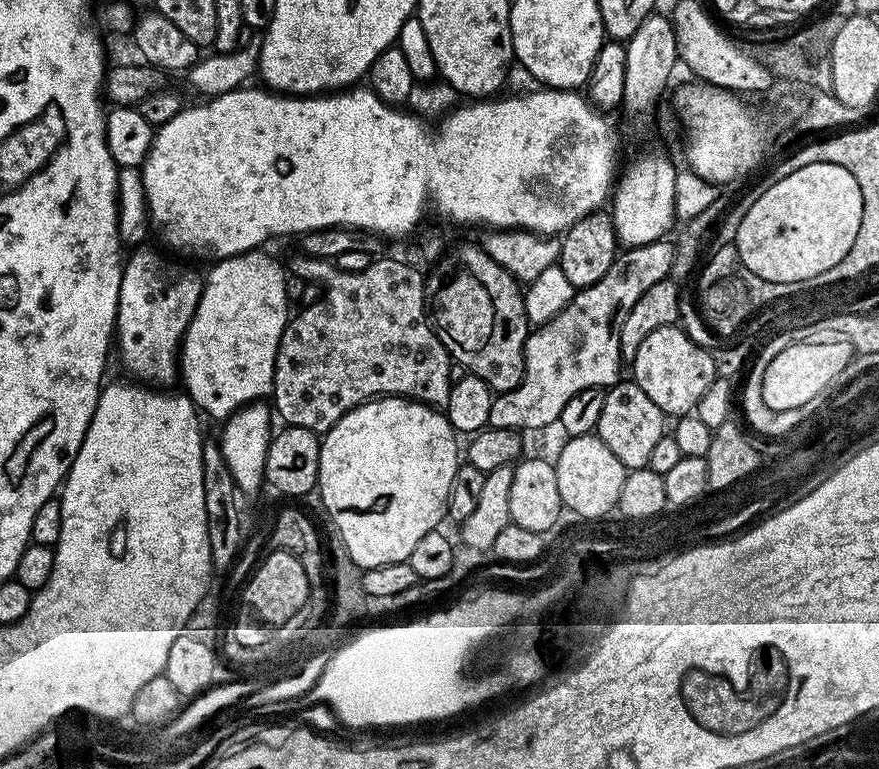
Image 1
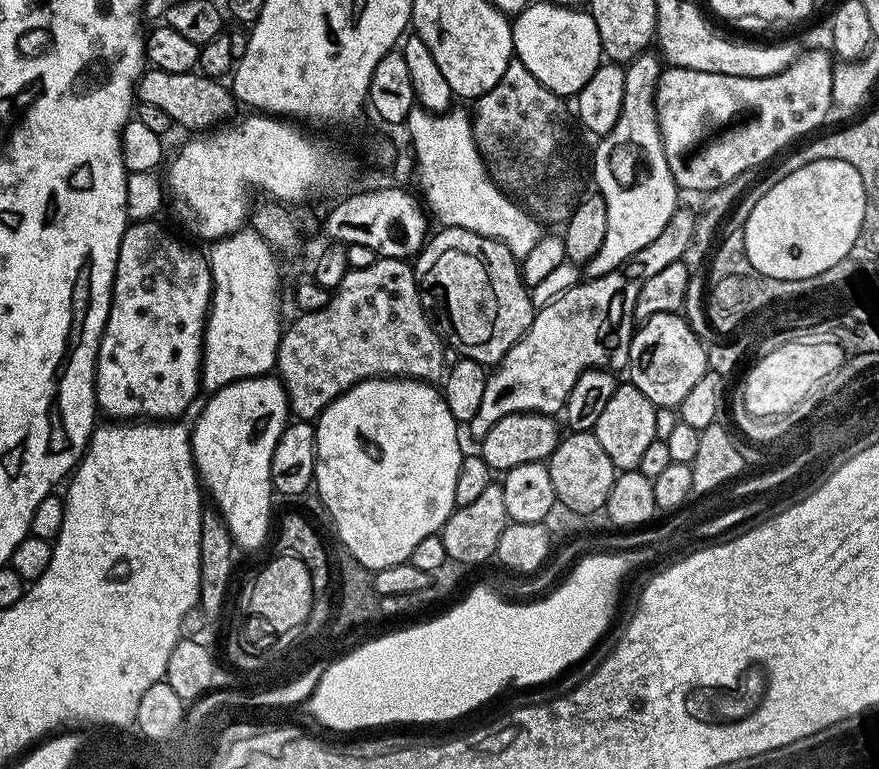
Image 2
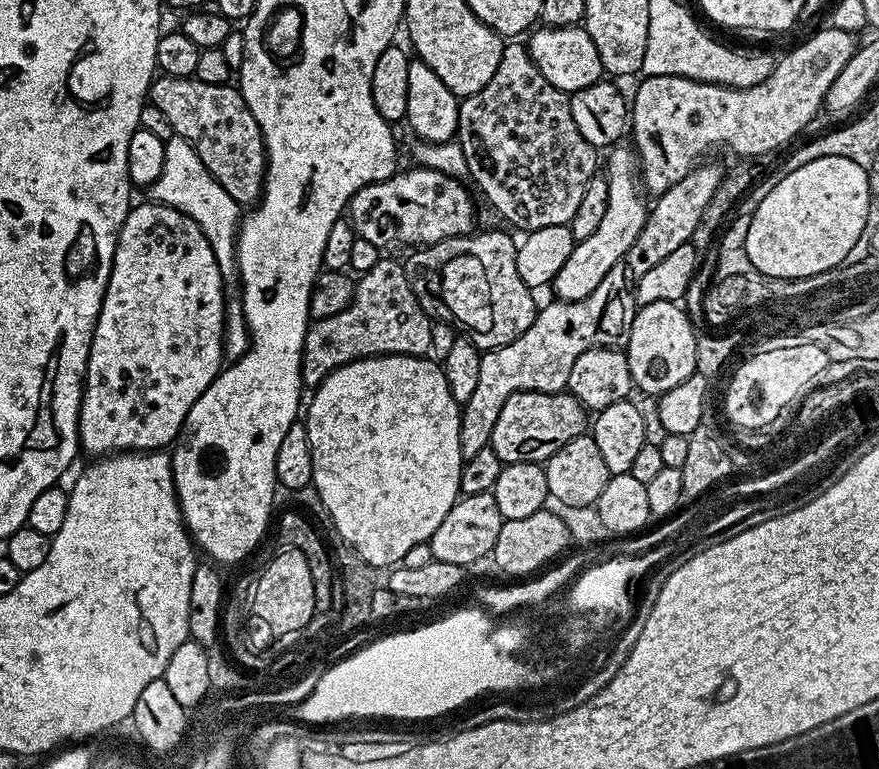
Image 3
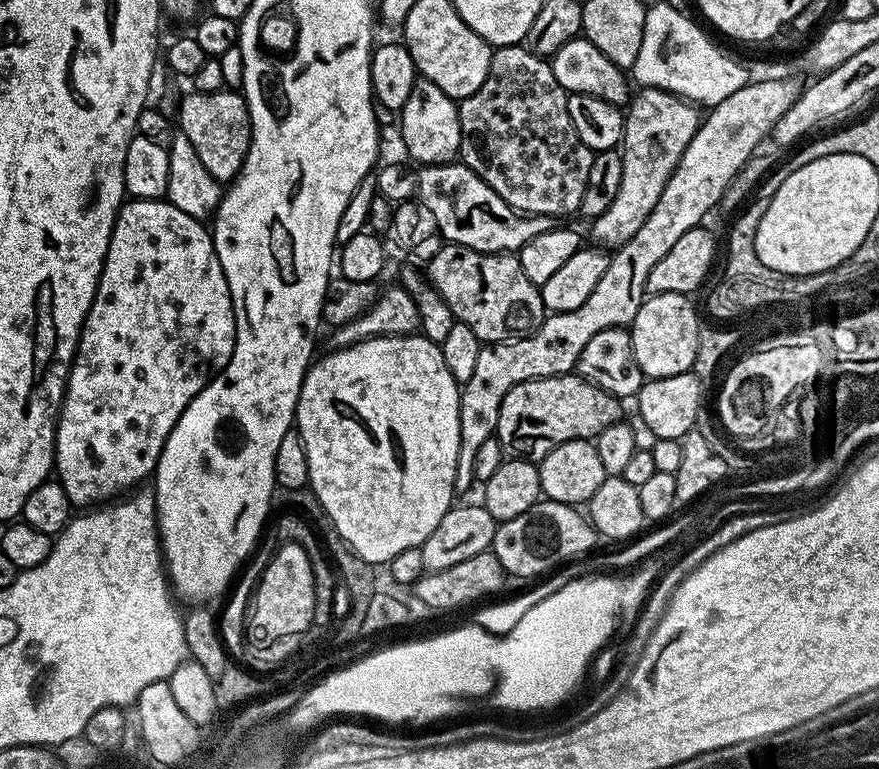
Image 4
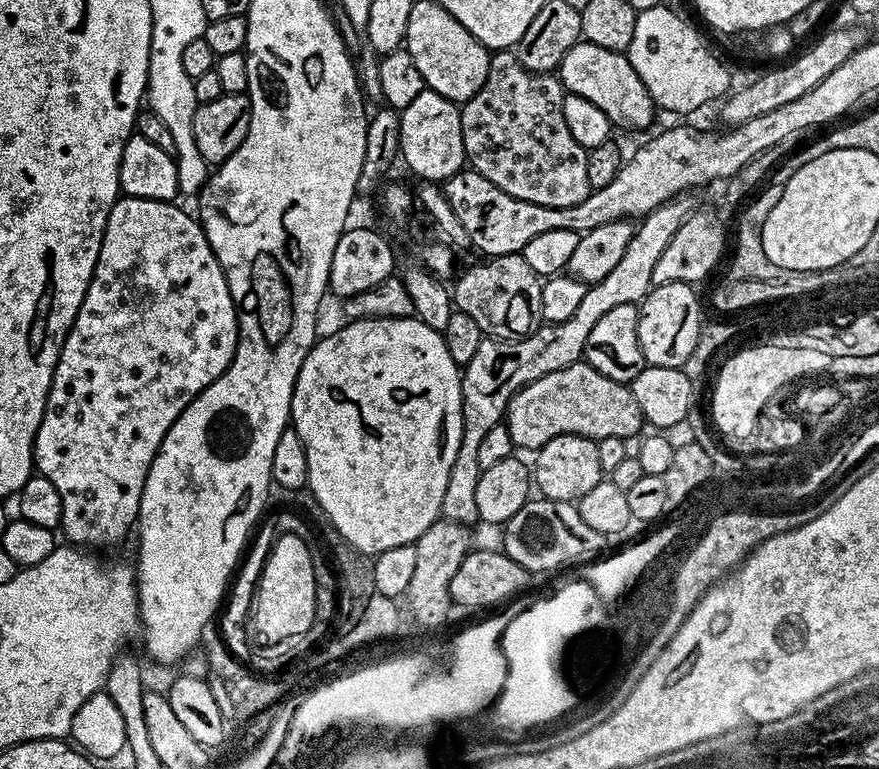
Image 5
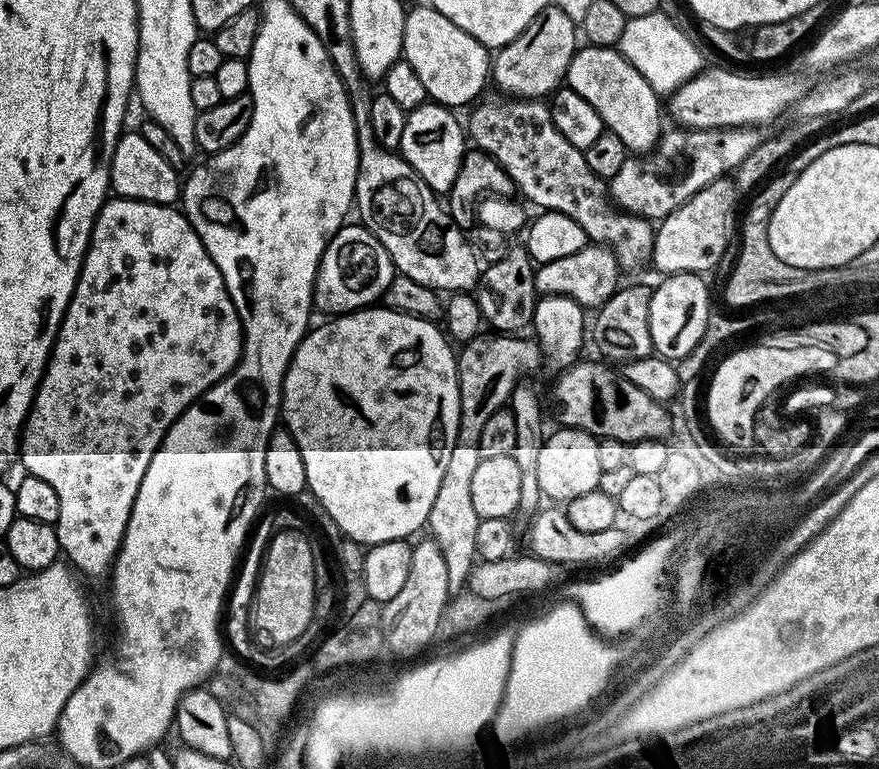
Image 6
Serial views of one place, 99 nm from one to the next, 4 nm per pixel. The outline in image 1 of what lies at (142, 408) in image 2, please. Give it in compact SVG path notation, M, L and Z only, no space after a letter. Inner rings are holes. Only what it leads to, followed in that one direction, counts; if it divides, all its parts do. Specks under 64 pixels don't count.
M149 246L135 249L132 257L125 259L120 273L120 293L116 307L114 325L114 348L120 351L120 360L129 372L144 386L168 386L178 376L178 353L184 339L184 332L190 326L190 318L194 318L194 310L200 301L202 276L192 268L183 268L164 256L159 256Z

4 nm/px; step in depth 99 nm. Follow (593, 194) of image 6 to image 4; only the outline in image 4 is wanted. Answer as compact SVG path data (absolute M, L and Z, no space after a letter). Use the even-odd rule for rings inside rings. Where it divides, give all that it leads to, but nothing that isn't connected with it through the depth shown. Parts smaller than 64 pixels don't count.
M511 44L510 46L502 46L493 51L490 58L490 70L486 74L486 82L482 82L482 86L478 86L478 90L474 90L474 94L470 94L466 99L459 101L459 159L467 168L474 170L474 174L478 174L478 178L482 178L486 182L486 186L490 186L490 190L494 190L494 194L498 194L498 198L502 198L511 208L515 208L521 214L563 218L563 216L570 215L571 212L576 214L580 211L582 190L586 190L586 178L590 175L590 162L594 153L592 149L584 145L582 138L578 138L578 134L574 130L574 122L570 122L570 114L568 113L569 95L570 93L558 82L558 78L554 78L551 63L545 57L534 54L524 44Z

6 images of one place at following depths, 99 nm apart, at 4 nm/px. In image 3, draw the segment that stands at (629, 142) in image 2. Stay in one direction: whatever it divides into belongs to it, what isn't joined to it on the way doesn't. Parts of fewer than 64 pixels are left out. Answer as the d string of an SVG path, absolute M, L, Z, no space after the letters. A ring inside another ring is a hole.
M613 147L607 153L609 156L606 175L610 198L606 214L598 230L594 230L590 238L576 241L570 258L566 258L566 266L562 266L562 270L558 270L558 274L552 280L550 288L551 291L556 291L556 300L581 300L590 295L598 286L598 282L602 282L602 278L610 274L612 267L624 259L626 250L634 246L638 234L642 234L650 208L647 203L644 205L645 193L642 191L642 180L638 175L638 157L631 147L624 147Z

